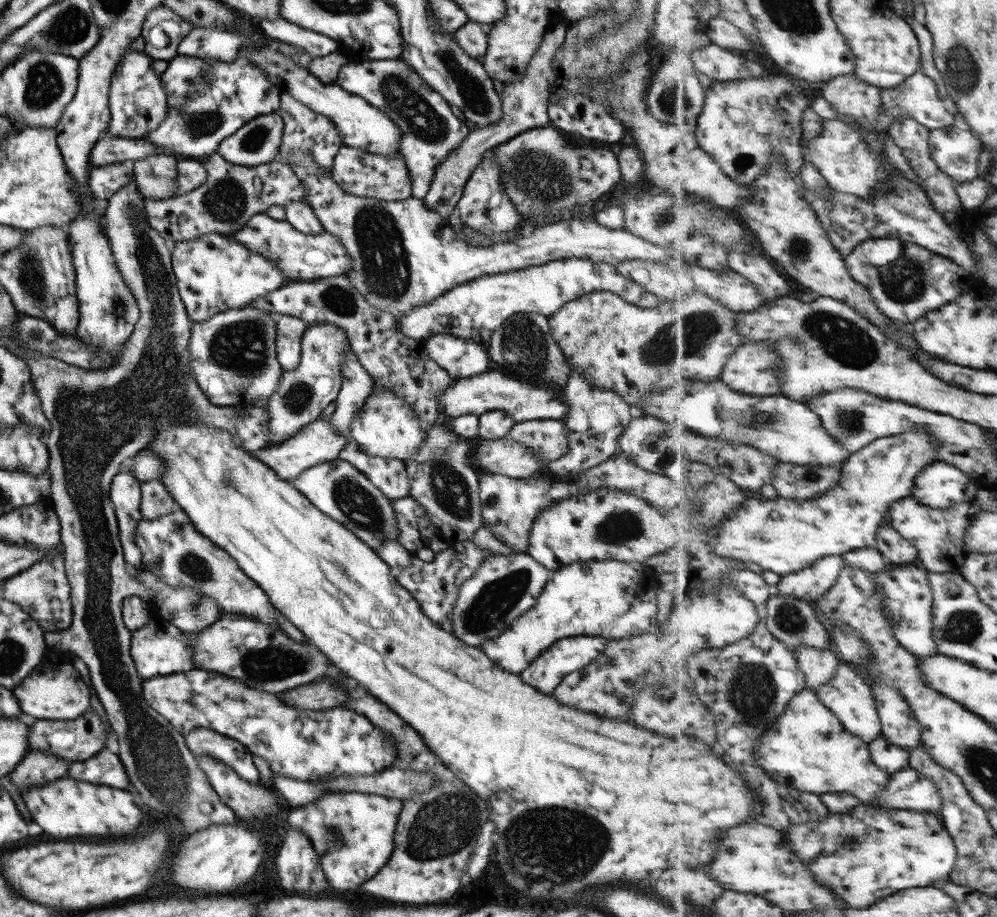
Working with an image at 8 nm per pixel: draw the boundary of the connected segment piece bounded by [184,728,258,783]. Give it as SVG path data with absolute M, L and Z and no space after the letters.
M194 728L184 739L186 747L194 756L206 754L232 768L239 778L257 783L258 773L251 761L252 754L243 743L207 728Z

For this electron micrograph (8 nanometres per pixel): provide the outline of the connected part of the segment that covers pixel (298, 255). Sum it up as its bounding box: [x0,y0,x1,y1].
[225,213,350,281]

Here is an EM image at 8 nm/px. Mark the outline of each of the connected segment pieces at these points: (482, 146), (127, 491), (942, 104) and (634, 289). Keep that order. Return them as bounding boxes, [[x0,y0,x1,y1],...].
[[422,21,568,219],[109,467,143,570],[878,70,956,132],[397,258,660,345]]

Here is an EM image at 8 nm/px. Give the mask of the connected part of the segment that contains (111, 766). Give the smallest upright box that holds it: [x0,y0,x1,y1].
[65,748,130,790]

